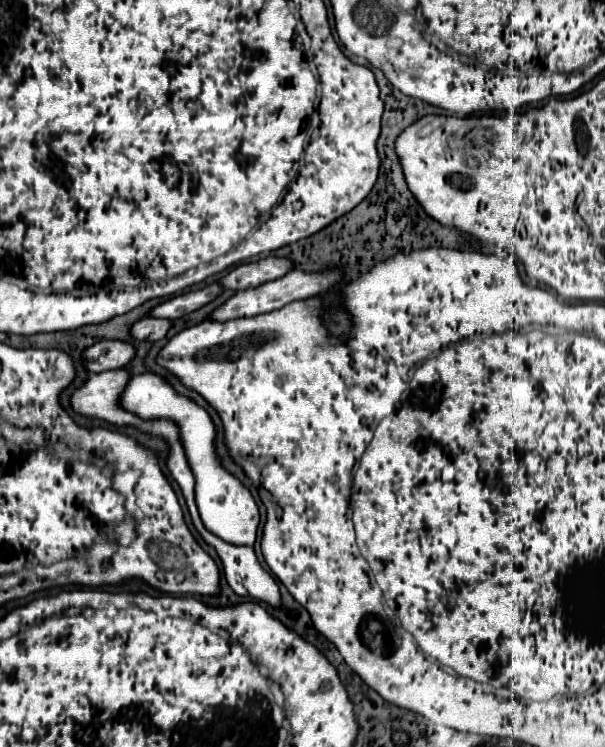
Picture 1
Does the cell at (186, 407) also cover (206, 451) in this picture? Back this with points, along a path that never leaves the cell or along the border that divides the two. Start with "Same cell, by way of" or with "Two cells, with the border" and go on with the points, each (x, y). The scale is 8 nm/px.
Same cell, by way of (198, 431)

